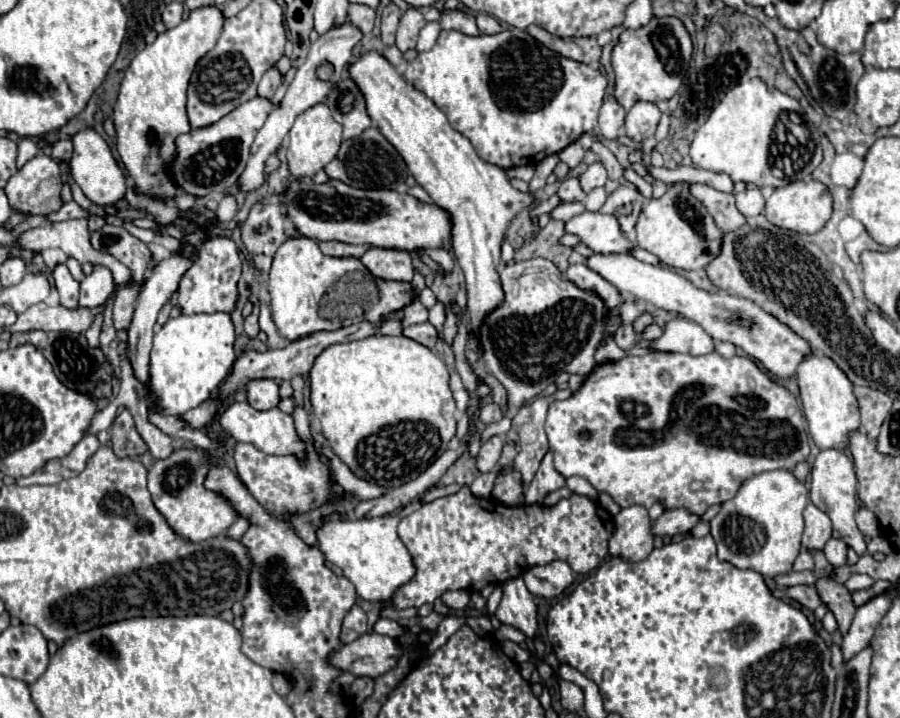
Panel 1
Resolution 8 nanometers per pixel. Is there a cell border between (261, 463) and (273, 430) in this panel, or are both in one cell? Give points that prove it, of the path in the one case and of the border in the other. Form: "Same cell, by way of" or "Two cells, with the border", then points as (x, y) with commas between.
Two cells, with the border (237, 442), (251, 443), (256, 449), (268, 455), (293, 455), (301, 464), (307, 459), (307, 442)

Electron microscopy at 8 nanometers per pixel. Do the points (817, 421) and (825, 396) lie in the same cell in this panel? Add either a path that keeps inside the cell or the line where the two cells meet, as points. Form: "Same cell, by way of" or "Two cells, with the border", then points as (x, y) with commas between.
Same cell, by way of (824, 420)

